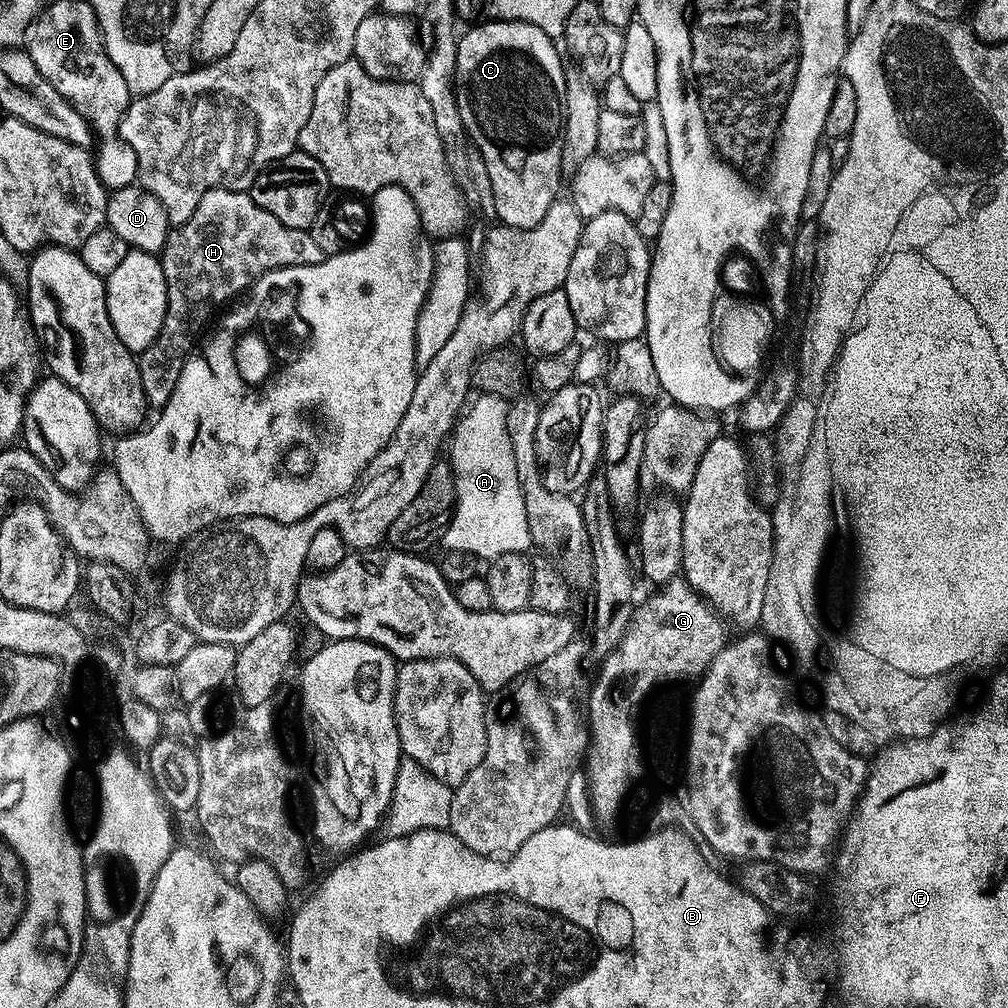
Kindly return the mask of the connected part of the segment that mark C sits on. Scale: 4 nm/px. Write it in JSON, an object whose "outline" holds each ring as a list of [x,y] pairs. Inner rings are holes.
{"outline":[[[492,18],[489,24],[476,24],[468,33],[458,39],[458,62],[456,63],[456,101],[460,117],[464,123],[467,139],[482,154],[486,162],[487,173],[490,174],[491,185],[494,190],[495,219],[506,228],[533,228],[546,218],[546,210],[558,199],[556,192],[560,188],[560,163],[562,162],[562,146],[564,145],[564,127],[566,126],[566,78],[564,77],[565,61],[560,61],[560,52],[556,49],[557,41],[548,36],[538,26],[526,20],[501,20]]]}

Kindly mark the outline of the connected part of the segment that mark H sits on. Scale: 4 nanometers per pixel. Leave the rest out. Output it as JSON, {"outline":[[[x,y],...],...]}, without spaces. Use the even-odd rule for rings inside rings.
{"outline":[[[212,188],[202,194],[202,202],[198,202],[194,214],[190,214],[185,224],[177,224],[169,231],[164,250],[159,253],[159,257],[162,270],[166,274],[166,318],[162,322],[158,338],[154,338],[151,346],[138,356],[142,390],[148,399],[148,407],[152,410],[162,409],[166,402],[170,402],[170,394],[174,394],[174,386],[178,384],[178,374],[182,374],[184,359],[193,351],[192,339],[219,304],[226,303],[235,292],[243,293],[267,272],[294,266],[318,266],[318,262],[322,262],[325,255],[314,243],[309,229],[291,228],[278,222],[278,218],[274,218],[270,210],[259,208],[248,192]]]}

